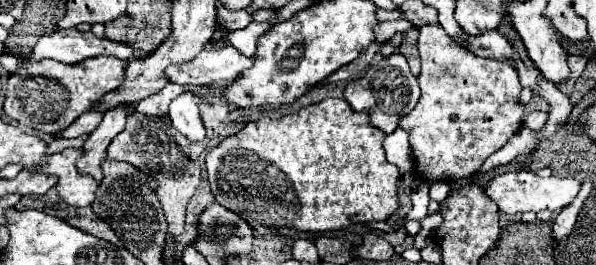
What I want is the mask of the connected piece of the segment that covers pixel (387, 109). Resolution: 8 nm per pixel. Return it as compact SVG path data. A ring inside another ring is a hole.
M395 53L391 57L381 59L377 65L369 67L367 73L351 81L345 87L345 99L353 107L353 111L367 111L371 117L371 125L379 127L383 133L393 133L399 125L399 119L407 115L419 101L419 83L415 75L409 71L409 65L403 55Z

